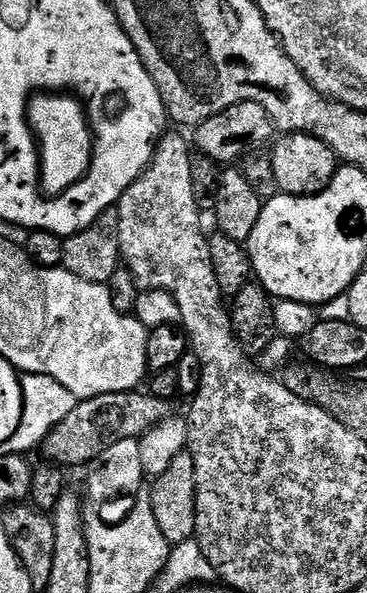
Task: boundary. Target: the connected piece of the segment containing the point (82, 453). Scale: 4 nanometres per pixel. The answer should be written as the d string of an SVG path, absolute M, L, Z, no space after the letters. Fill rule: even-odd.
M141 391L117 392L94 396L91 400L79 400L78 405L59 422L44 441L46 456L54 466L66 464L86 464L101 457L112 445L133 441L133 436L145 437L161 420L170 416L171 405ZM150 428L150 429L149 429Z

